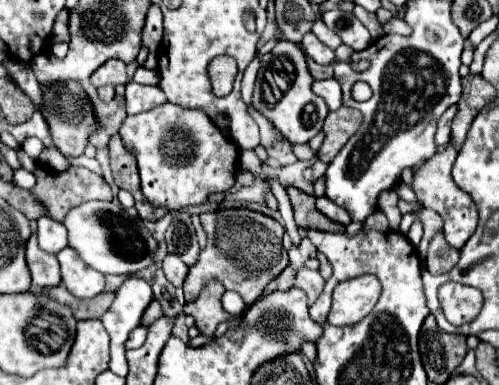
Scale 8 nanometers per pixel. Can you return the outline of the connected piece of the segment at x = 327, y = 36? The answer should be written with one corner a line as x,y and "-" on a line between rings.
320,18
314,22
312,32
318,36
318,40
320,40
320,42
324,42
326,46
330,46
332,50
336,50
336,48
342,44
342,42
340,42
340,38
338,38
338,36
336,36
336,34
334,34
334,32
332,32
332,30
330,30
330,28
320,20

